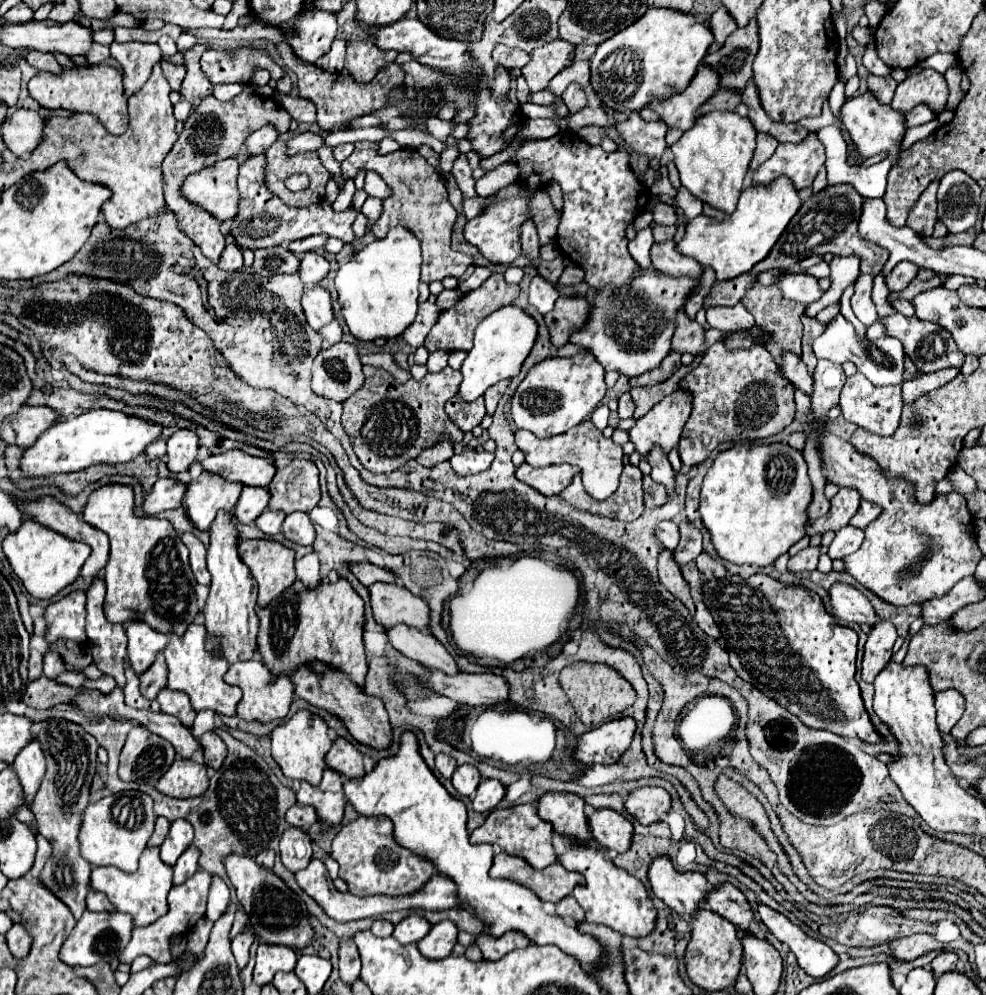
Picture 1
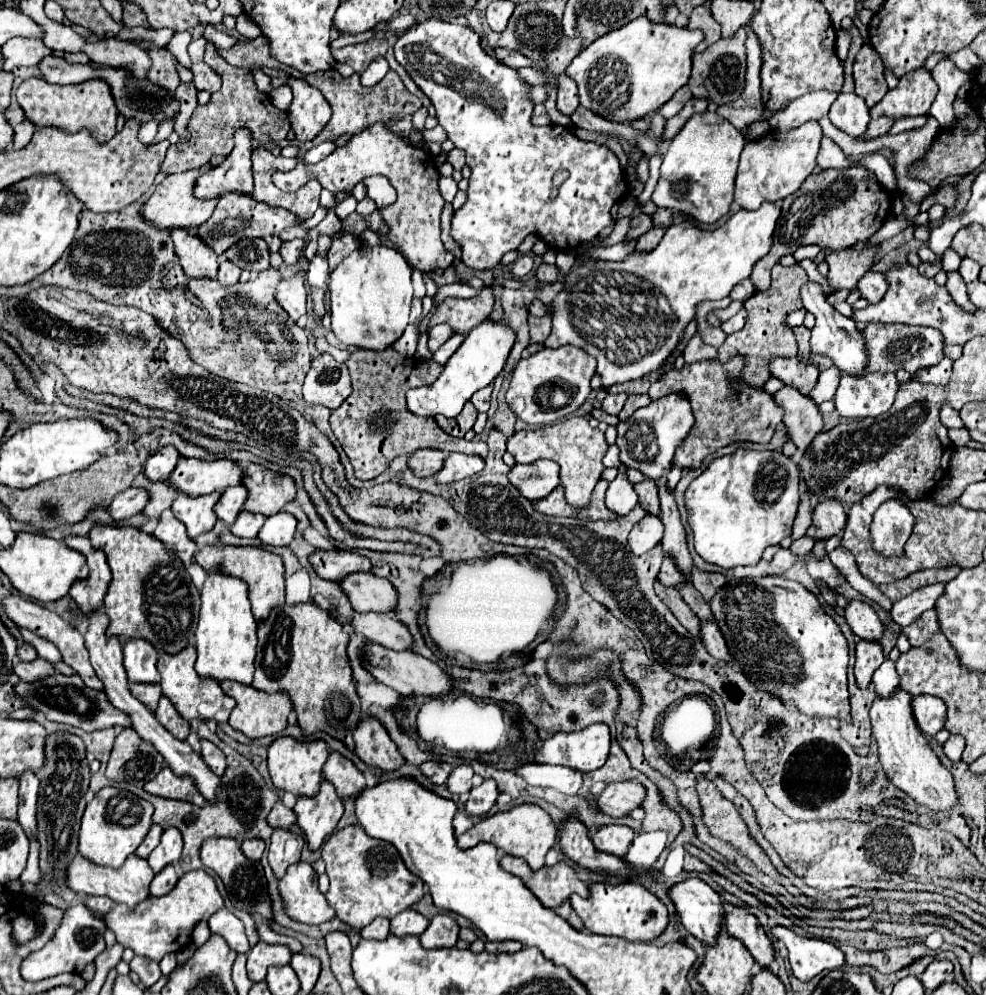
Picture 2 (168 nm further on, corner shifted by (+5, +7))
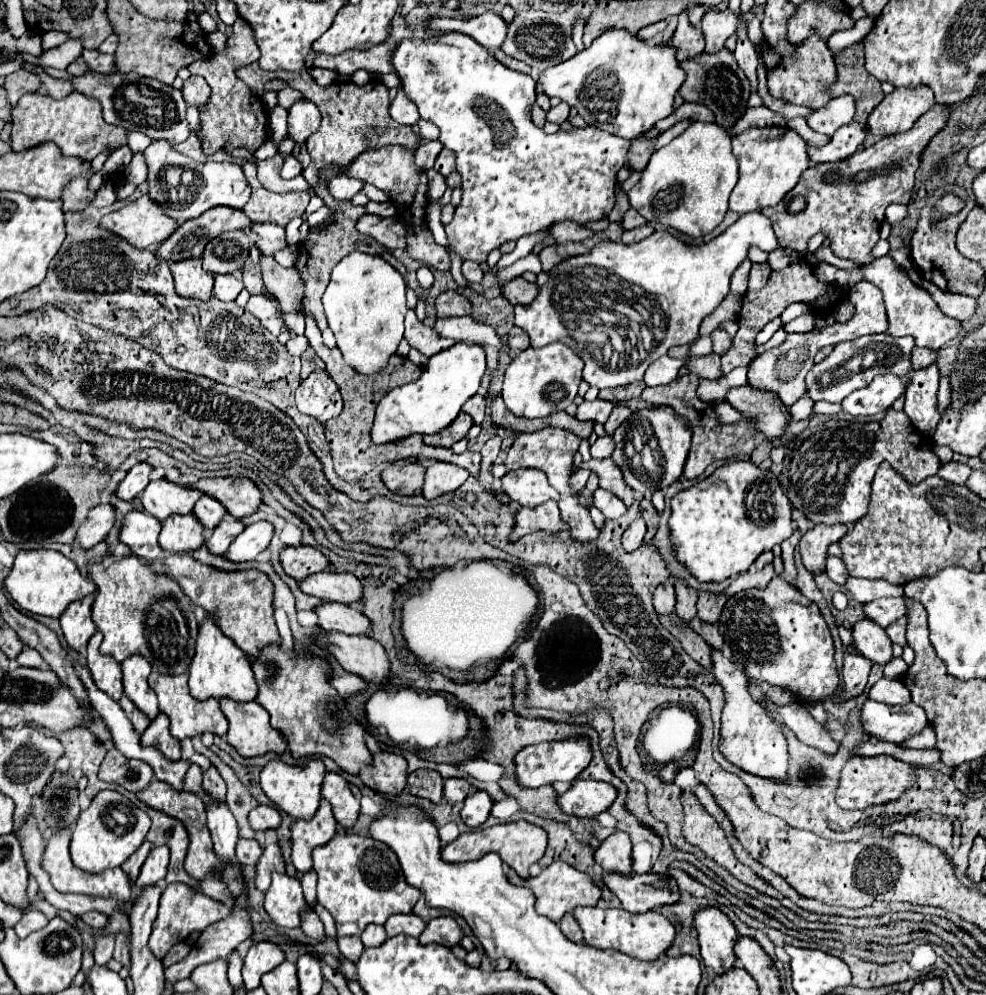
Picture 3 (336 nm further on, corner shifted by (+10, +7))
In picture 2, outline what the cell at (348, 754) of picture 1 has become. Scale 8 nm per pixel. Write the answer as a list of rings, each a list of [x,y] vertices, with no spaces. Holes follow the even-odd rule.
[[[330,753],[324,765],[324,779],[334,785],[340,799],[358,797],[366,789],[364,775],[352,765],[350,759],[338,753]]]

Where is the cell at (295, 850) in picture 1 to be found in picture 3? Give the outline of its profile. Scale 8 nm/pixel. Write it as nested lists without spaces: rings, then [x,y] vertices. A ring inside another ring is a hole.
[[[271,843],[263,849],[263,855],[257,863],[257,879],[255,879],[255,885],[261,889],[261,891],[267,891],[269,885],[271,885],[271,873],[273,871],[281,871],[285,865],[283,861],[283,849],[279,843]]]

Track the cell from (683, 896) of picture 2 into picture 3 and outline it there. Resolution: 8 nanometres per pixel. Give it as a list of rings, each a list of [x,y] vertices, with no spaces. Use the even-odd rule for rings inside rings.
[[[703,907],[695,911],[693,927],[697,931],[703,963],[711,967],[715,975],[731,969],[737,959],[733,953],[737,931],[731,919],[717,907]]]

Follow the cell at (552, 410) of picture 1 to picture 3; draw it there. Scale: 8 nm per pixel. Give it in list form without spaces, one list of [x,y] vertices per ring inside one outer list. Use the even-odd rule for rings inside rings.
[[[551,343],[541,349],[525,349],[521,351],[507,367],[505,371],[505,381],[503,381],[503,391],[501,397],[507,405],[507,409],[519,417],[547,417],[551,413],[563,411],[563,403],[569,403],[577,395],[577,387],[581,383],[581,371],[583,371],[583,361],[563,343]],[[551,391],[561,391],[559,401],[549,401],[547,393]]]

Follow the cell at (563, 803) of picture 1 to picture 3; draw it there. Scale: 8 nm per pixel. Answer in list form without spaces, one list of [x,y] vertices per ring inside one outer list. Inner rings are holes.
[[[603,873],[603,883],[619,897],[621,907],[631,913],[645,913],[647,909],[679,901],[679,887],[667,875]]]

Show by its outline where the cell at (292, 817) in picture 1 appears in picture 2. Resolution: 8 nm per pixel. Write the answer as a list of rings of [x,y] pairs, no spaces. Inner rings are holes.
[[[278,801],[278,803],[272,807],[272,811],[268,813],[266,821],[268,821],[268,825],[274,827],[274,829],[290,829],[290,827],[296,823],[296,817],[294,817],[294,811],[292,811],[292,809],[284,807],[282,801]]]

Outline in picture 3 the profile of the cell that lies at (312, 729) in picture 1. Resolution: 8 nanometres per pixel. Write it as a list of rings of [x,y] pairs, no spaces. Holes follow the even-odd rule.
[[[313,757],[305,765],[287,765],[281,759],[271,759],[261,771],[261,789],[279,809],[289,813],[291,817],[311,819],[319,807],[323,777],[325,777],[325,765],[321,757]]]

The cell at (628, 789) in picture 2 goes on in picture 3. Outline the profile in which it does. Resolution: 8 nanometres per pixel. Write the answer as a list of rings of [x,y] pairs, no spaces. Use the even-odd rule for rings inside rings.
[[[575,781],[567,793],[559,795],[559,805],[575,817],[597,817],[617,799],[617,789],[603,781]]]

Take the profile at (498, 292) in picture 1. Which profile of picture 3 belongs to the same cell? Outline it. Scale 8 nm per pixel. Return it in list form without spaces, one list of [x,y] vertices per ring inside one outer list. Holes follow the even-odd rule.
[[[443,291],[435,299],[435,313],[439,319],[471,315],[471,301],[457,291]]]

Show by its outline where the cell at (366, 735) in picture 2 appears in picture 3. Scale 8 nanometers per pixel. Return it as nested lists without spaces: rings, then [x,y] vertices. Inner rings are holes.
[[[389,751],[373,753],[373,763],[359,773],[361,781],[371,789],[387,795],[397,795],[407,787],[407,761]]]

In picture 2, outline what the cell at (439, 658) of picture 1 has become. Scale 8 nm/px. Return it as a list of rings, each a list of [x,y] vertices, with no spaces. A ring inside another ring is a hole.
[[[354,613],[350,625],[354,627],[354,633],[360,633],[368,641],[380,643],[388,649],[412,649],[412,637],[408,629],[398,619],[394,619],[392,613]]]

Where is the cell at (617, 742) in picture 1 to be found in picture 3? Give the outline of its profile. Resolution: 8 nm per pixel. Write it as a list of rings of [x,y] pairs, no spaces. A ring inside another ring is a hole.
[[[573,735],[565,741],[545,741],[537,745],[523,747],[517,757],[517,781],[525,787],[541,787],[555,781],[575,781],[583,769],[589,767],[593,759],[591,739],[587,735]]]

